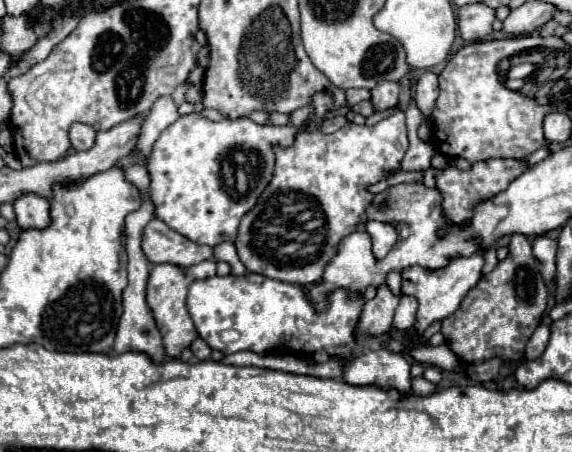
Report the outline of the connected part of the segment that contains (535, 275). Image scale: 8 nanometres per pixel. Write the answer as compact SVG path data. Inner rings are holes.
M515 234L509 244L509 256L501 260L491 274L483 276L473 290L469 290L459 310L443 320L441 334L461 362L479 364L493 356L517 362L523 358L525 342L539 326L545 306L547 288L541 278L539 264L531 254L531 242L523 234ZM511 352L513 358L507 358Z

